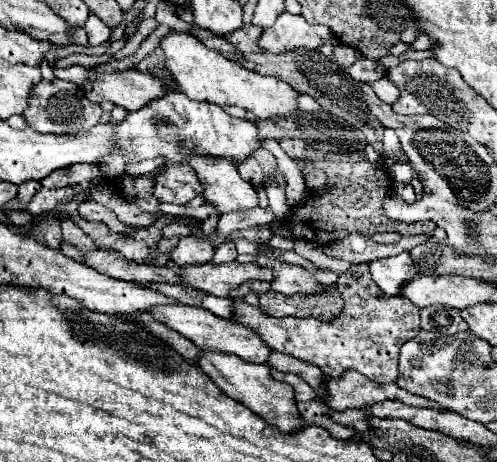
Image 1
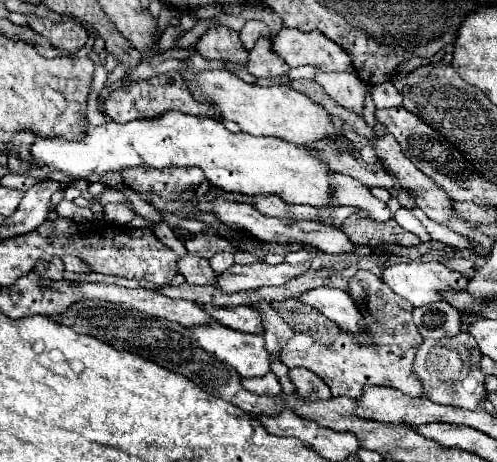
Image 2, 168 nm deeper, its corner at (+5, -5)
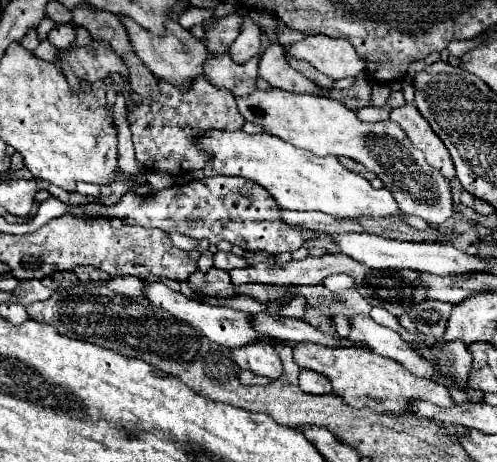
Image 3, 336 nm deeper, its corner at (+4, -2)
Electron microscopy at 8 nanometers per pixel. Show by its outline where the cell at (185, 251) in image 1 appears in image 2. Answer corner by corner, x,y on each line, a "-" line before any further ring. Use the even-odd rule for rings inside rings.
187,252
185,256
179,258
177,268
179,268
179,272
185,276
185,280
189,284
215,284
217,274
211,270
209,260
201,258
199,254

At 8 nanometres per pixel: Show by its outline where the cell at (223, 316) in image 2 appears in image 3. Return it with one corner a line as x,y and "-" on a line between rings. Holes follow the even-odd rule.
260,313
254,317
252,323
258,333
264,333
280,341
288,341
288,343
316,343
324,347
354,347
356,345
348,337
322,333
302,319
288,319
280,315
272,317
268,313

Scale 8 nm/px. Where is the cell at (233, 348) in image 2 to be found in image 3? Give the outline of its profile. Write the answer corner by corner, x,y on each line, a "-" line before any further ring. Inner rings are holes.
250,343
246,347
232,349
232,355
240,369
250,369
252,373
270,377
272,381
282,375
282,361
268,343

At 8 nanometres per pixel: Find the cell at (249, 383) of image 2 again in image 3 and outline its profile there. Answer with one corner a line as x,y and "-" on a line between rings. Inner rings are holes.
240,371
240,383
244,383
244,385
268,385
270,379
254,375
252,371

